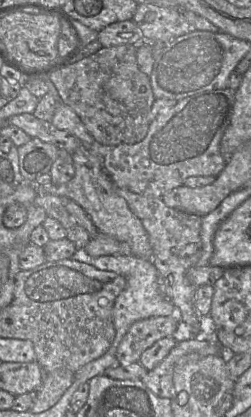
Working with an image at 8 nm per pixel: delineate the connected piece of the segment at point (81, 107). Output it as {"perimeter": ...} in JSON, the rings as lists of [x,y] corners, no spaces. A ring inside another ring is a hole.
{"perimeter":[[[137,46],[102,47],[92,55],[54,71],[50,74],[49,79],[56,87],[60,101],[79,116],[86,130],[97,143],[108,146],[135,144],[146,137],[149,129],[149,112],[155,97],[150,76],[143,73],[138,67]]]}

